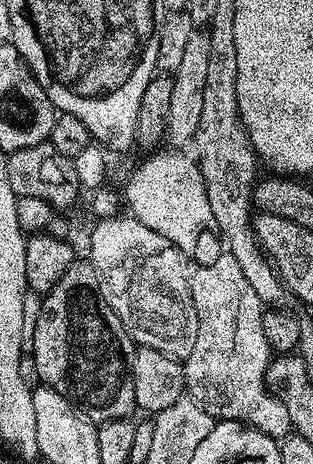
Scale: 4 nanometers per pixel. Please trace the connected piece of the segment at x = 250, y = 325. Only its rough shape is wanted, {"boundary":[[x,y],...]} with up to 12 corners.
{"boundary":[[226,250],[191,273],[187,395],[282,445],[265,309]]}

